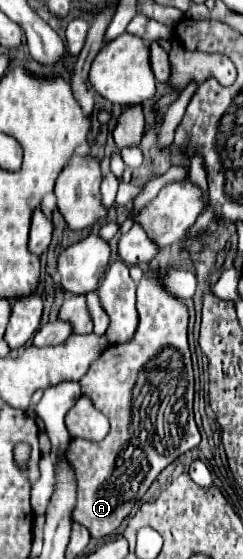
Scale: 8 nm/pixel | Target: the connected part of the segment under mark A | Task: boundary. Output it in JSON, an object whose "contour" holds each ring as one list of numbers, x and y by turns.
{"contour":[[144,276,144,278,140,280,140,284,138,284,138,292,136,292,136,308,138,308,138,316,140,316,140,322,138,322,138,328,136,328,136,332,134,332,134,338,132,338,132,340,128,340,128,342,124,342,124,344,116,344,114,348,106,348,106,350,104,350,104,352,102,352,102,354,100,354,100,356,98,356,98,358,96,358,96,360,94,360,92,364,90,364,90,368,88,368,88,372,86,372,86,374,84,374,84,378,80,380,80,390,82,390,82,396,86,396,86,398,90,398,90,400,92,400,92,404,94,404,94,408,96,408,98,412,102,412,104,416,108,416,108,420,110,420,110,432,108,432,108,436,106,436,104,440,100,440,100,442,94,442,94,440,84,440,84,438,74,438,74,440,70,442,70,446,68,446,68,450,66,450,66,456,68,456,68,462,72,464,72,468,74,468,74,472,76,472,76,486,78,486,78,488,76,488,76,508,72,510,72,522,76,522,76,524,80,524,80,526,84,526,84,528,86,528,86,530,90,532,90,536,92,536,92,538,104,538,104,536,108,536,108,534,112,534,112,532,114,532,114,530,116,530,118,526,120,526,120,522,122,522,122,520,124,520,124,518,128,516,128,512,132,510,132,506,134,506,134,502,138,500,136,496,144,496,144,494,146,494,146,490,150,488,150,484,152,484,152,482,156,480,156,476,158,476,158,474,160,474,160,472,162,472,162,470,164,470,164,468,166,468,166,466,168,466,170,462,174,462,174,460,176,460,176,458,178,458,180,454,184,454,184,452,188,452,190,448,194,448,194,446,198,446,201,441,201,434,200,434,200,440,196,438,196,442,192,442,192,440,186,440,184,444,182,444,182,442,178,442,178,444,156,444,156,442,148,442,148,440,140,440,140,436,132,436,132,434,130,434,130,402,132,402,132,390,134,390,134,386,136,386,136,376,138,376,138,374,140,374,140,372,144,370,144,366,148,364,148,360,152,360,152,358,156,358,156,356,158,356,160,352,164,352,164,348,176,348,176,350,178,350,178,356,180,356,180,358,170,358,170,366,178,366,178,376,182,376,182,374,184,374,184,376,186,376,186,374,192,374,192,378,185,378,185,380,187,381,187,388,186,388,186,393,183,396,185,400,185,406,186,408,192,408,192,414,193,414,194,393,195,393,193,366,192,366,192,372,188,370,188,368,190,368,190,364,192,364,192,360,191,360,190,348,188,348,188,332,186,332,186,326,188,326,188,312,186,312,186,306,184,306,184,302,182,302,182,300,176,300,174,296,168,296,168,292,164,292,164,290,160,290,160,286,156,284,156,276]]}

